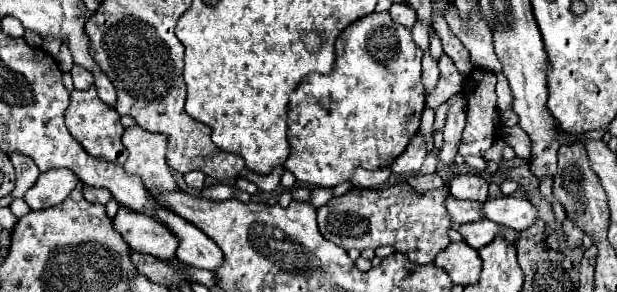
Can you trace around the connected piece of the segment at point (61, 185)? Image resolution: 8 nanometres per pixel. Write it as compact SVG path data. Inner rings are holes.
M55 168L51 172L43 172L35 186L29 188L25 194L25 202L31 206L31 210L43 210L49 206L61 204L71 190L79 184L79 178L69 168Z

